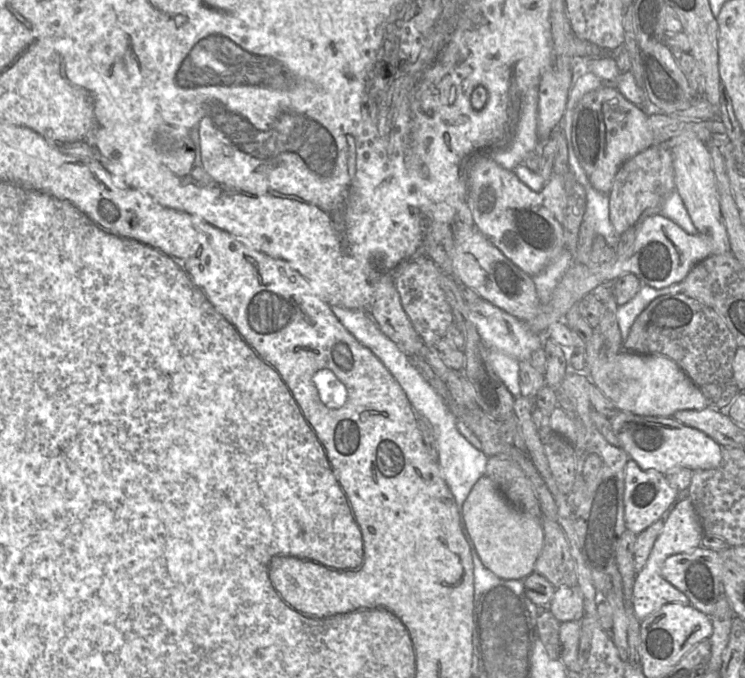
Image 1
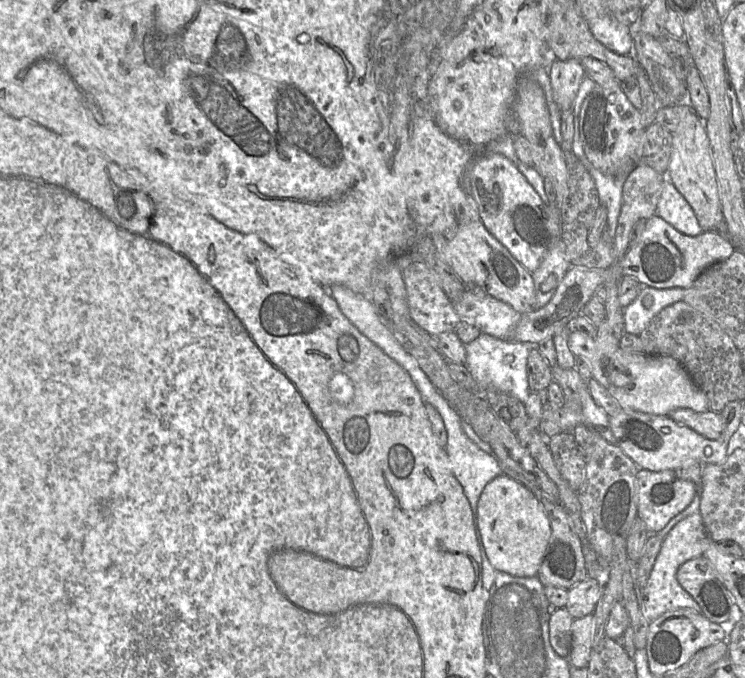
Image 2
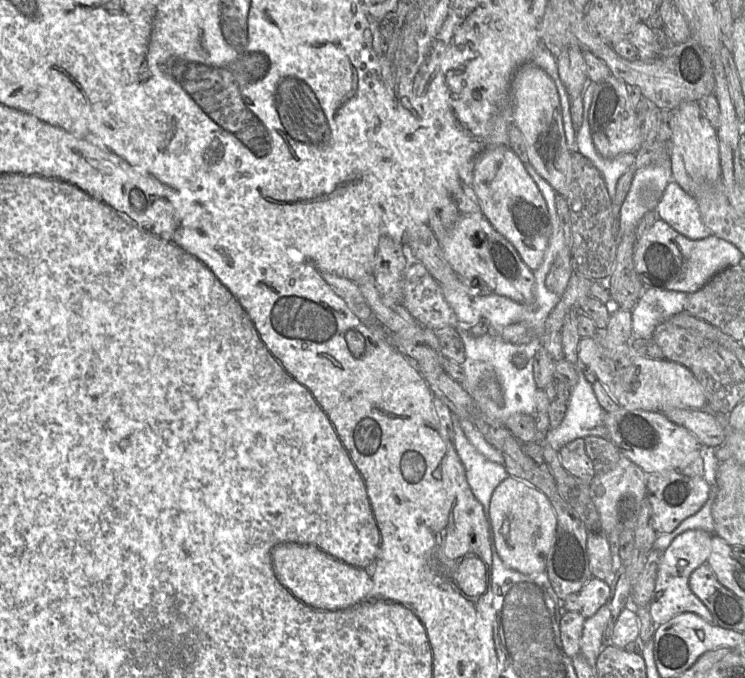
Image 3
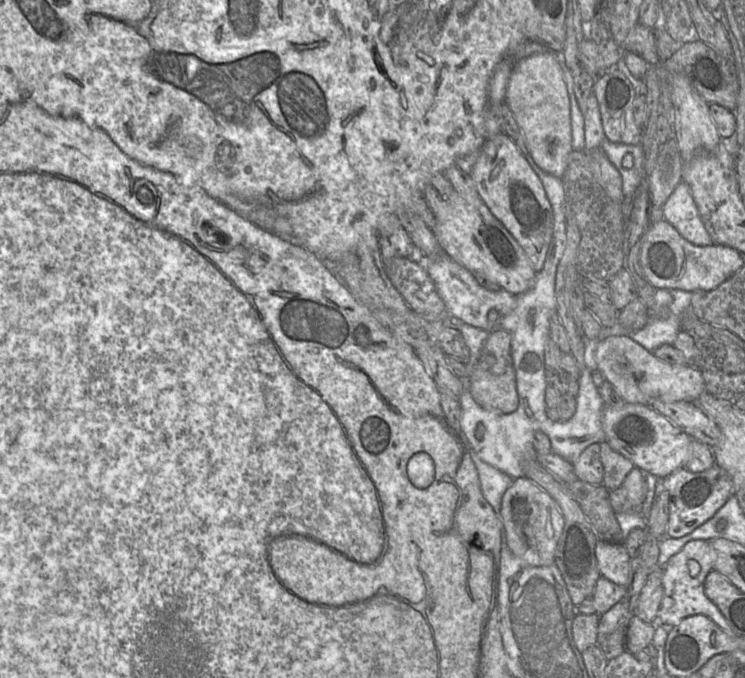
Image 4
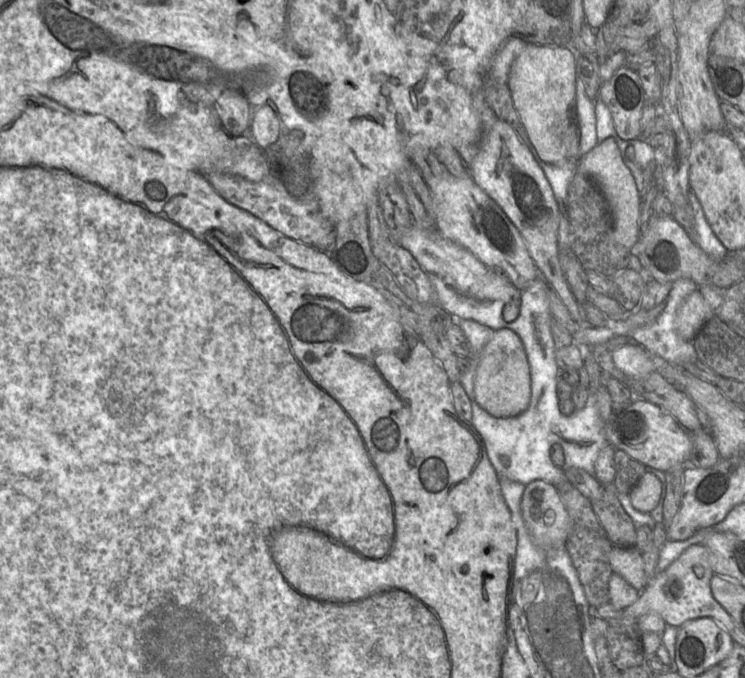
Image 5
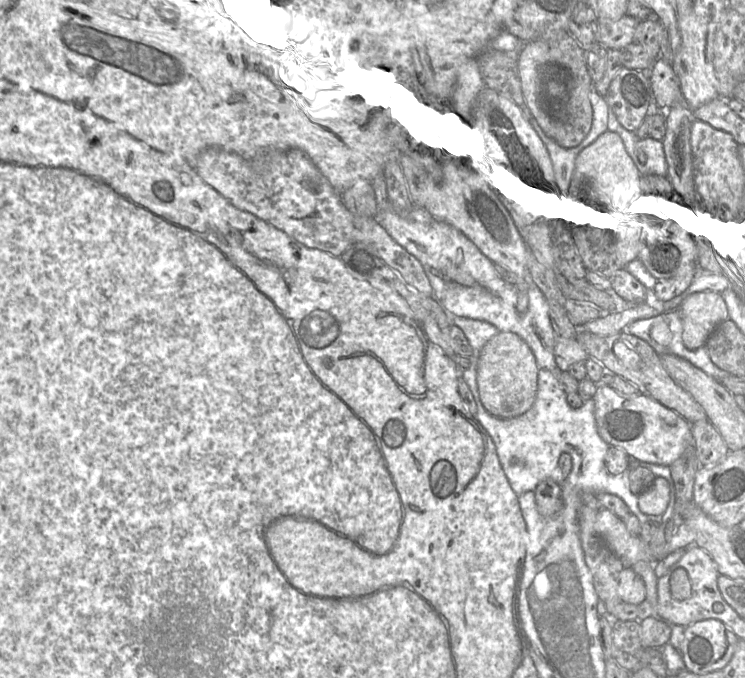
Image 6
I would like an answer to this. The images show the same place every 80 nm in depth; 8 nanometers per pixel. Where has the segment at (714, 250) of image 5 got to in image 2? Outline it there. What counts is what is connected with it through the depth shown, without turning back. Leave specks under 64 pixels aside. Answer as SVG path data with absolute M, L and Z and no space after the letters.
M669 179L663 184L656 214L685 235L703 232L692 207Z

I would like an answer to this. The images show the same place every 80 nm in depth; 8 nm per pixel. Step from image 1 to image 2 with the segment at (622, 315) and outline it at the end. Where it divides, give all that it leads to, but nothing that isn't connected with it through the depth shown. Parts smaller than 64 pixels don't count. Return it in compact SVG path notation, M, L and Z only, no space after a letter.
M643 286L637 298L623 309L626 333L639 335L662 309L683 300L684 289Z

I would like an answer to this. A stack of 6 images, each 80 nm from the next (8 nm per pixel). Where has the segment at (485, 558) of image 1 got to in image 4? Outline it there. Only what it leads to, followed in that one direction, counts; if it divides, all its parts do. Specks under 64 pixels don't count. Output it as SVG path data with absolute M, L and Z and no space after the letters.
M527 477L513 480L501 500L499 517L509 550L530 566L554 563L555 551L564 528L564 517L555 500Z

